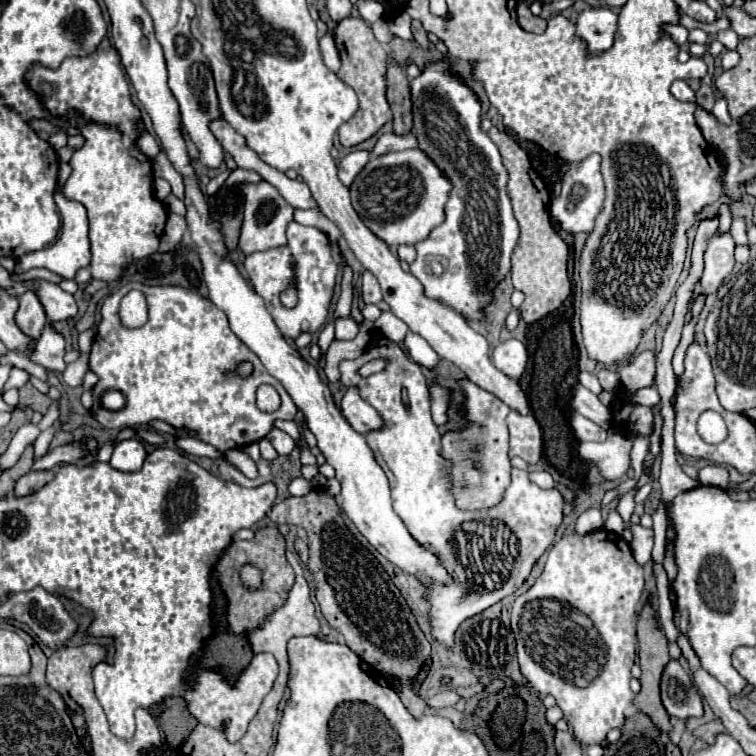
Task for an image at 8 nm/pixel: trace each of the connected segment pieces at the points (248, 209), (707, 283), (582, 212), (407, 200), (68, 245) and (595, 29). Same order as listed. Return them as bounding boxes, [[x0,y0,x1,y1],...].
[[239,182,293,254],[701,234,735,296],[551,154,605,234],[349,148,453,246],[15,192,91,278],[575,8,617,58]]

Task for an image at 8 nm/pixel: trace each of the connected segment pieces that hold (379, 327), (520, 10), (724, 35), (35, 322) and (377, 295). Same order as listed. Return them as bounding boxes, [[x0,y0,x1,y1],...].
[[375,312,409,344],[517,4,547,34],[716,29,739,50],[17,290,47,340],[361,272,383,304]]

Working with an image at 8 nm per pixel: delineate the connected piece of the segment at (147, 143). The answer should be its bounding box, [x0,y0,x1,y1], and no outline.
[137,124,159,158]

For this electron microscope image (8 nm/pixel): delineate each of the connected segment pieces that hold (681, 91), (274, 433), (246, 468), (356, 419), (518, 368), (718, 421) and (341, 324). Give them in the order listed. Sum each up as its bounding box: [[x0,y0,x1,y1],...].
[[671,82,695,102],[267,428,295,454],[225,450,257,478],[341,388,383,434],[493,338,527,378],[697,410,727,444],[335,318,359,340]]

